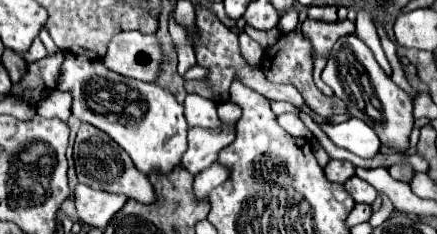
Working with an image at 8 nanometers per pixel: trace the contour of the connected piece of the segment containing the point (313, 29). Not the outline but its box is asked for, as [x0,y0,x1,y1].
[303,19,355,96]

